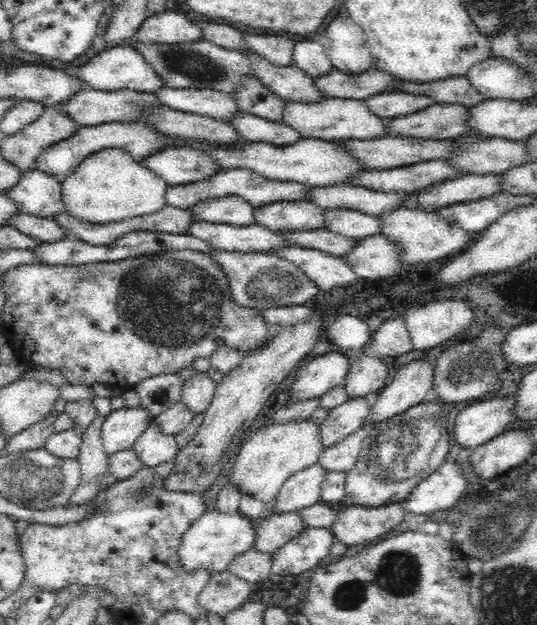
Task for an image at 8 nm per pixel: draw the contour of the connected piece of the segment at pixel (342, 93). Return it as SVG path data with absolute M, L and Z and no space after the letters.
M371 67L360 75L348 75L333 69L322 78L314 78L314 86L318 87L325 98L344 100L366 100L377 94L395 92L395 87L402 79L392 79L392 75L382 73Z

